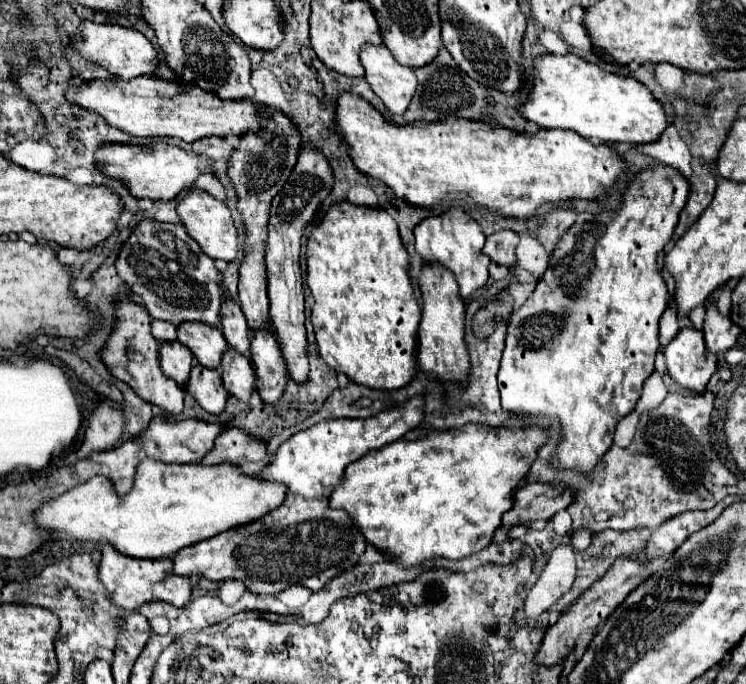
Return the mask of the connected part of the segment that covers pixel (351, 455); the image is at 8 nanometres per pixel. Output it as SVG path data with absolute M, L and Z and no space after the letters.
M415 397L409 399L407 403L393 407L391 411L381 411L379 415L373 415L371 419L333 419L333 421L319 421L313 427L297 433L295 437L287 439L275 453L275 459L269 463L267 469L263 469L257 477L267 479L267 481L279 481L287 485L287 495L285 495L285 503L281 507L277 507L275 511L267 513L261 519L263 531L259 533L249 533L249 527L235 527L229 531L223 531L215 537L209 537L205 541L199 541L195 545L183 547L181 551L177 551L177 555L173 557L173 573L175 575L205 575L209 577L209 567L211 565L237 565L237 569L233 571L233 579L239 579L247 585L249 591L253 593L267 593L267 595L275 595L283 589L287 589L289 585L305 585L309 581L309 589L311 591L319 591L329 579L333 579L335 575L355 567L359 563L361 553L367 547L367 541L363 539L363 533L355 527L351 516L343 509L331 509L329 507L329 497L333 493L333 489L337 485L341 485L343 481L343 473L345 467L357 459L361 459L363 455L367 455L367 451L371 449L381 449L383 445L401 439L407 431L419 427L419 423L423 421L423 397Z

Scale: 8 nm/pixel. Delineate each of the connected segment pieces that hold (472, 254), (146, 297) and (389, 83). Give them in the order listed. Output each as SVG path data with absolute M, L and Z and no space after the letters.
M455 205L455 207L449 207L447 211L443 211L441 215L423 219L413 229L413 235L415 235L417 253L425 261L441 263L457 277L463 299L467 299L471 293L475 293L479 287L483 287L487 283L487 277L489 277L487 267L489 267L491 259L487 259L487 255L483 255L485 235L481 231L481 225L463 207Z
M143 219L121 245L115 267L127 287L143 299L153 319L171 321L175 325L181 321L203 321L219 327L219 307L225 293L217 285L215 261L201 251L181 223L173 225Z
M365 45L361 49L361 63L373 93L391 113L403 115L417 89L413 69L399 65L385 45Z

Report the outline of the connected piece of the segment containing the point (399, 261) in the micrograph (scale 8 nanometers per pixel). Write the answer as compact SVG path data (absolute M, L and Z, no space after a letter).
M349 201L335 203L325 213L321 223L313 229L311 237L307 239L307 285L309 285L311 295L315 299L313 313L311 313L311 323L313 323L313 329L315 329L315 337L317 337L317 345L319 345L319 355L323 357L323 361L329 367L333 367L337 373L345 373L349 379L353 379L359 385L367 385L367 387L373 387L373 389L393 391L393 389L405 387L415 377L415 373L417 373L415 349L417 349L417 327L419 327L419 321L421 321L421 307L417 305L417 299L413 297L413 289L411 289L407 267L409 267L407 251L405 251L405 247L401 243L401 237L399 237L399 231L397 231L397 223L383 209L359 207L359 205L353 205Z

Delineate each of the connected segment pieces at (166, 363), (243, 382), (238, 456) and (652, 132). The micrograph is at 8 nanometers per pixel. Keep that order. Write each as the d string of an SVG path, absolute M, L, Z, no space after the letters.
M175 341L175 343L161 343L159 361L161 361L163 373L167 377L175 379L181 387L187 383L189 371L191 371L191 367L195 363L191 351L187 351L187 347L183 347L183 343L179 343L179 341Z
M227 347L227 353L223 353L221 363L221 377L223 385L231 395L235 395L241 401L247 401L255 387L255 375L251 361L245 355L239 355L233 347Z
M227 427L217 437L217 447L209 451L199 463L203 465L219 465L219 463L243 465L247 463L247 451L249 451L249 461L259 461L267 453L265 443L267 441L251 439L251 435L245 435L245 431L239 431L239 427Z
M539 55L533 61L535 73L533 73L533 89L527 97L527 101L517 107L517 113L525 117L531 123L537 123L541 129L569 129L579 133L585 139L601 139L603 143L623 141L631 145L641 143L653 143L661 137L661 133L667 127L667 117L661 109L661 105L653 99L649 89L641 85L639 81L623 75L613 75L603 71L597 65L587 63L585 59L577 55Z

